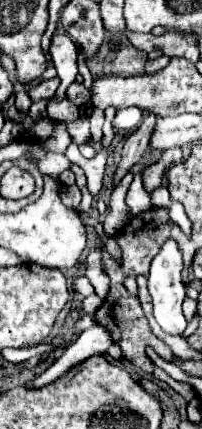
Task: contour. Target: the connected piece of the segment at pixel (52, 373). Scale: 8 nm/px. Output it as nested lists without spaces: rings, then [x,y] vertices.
[[[95,323],[91,329],[85,329],[69,347],[65,347],[63,355],[61,355],[43,375],[39,375],[39,377],[33,381],[33,387],[39,389],[39,387],[51,383],[51,381],[59,379],[59,377],[61,377],[65,371],[69,371],[73,365],[77,365],[77,363],[89,359],[89,357],[95,355],[95,353],[97,353],[97,355],[103,355],[103,353],[109,349],[111,343],[113,343],[113,341],[111,341],[109,329],[103,327],[103,325],[99,325],[99,323]]]

